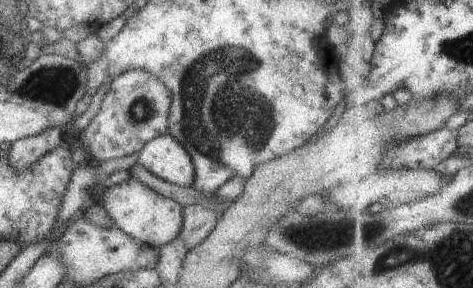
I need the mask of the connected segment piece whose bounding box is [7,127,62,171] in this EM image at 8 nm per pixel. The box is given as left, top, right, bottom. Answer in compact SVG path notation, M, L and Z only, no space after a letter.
M49 127L37 135L14 141L7 152L9 165L17 171L27 169L49 150L62 145L61 136L61 128Z

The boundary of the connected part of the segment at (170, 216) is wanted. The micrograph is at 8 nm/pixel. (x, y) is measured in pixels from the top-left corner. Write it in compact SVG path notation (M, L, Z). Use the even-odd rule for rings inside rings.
M130 176L121 184L108 184L103 191L100 204L105 213L118 230L125 232L134 240L158 250L180 234L183 223L181 206L143 186L136 178Z

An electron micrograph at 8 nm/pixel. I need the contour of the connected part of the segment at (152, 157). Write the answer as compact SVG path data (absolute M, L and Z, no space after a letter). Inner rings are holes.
M168 133L148 141L137 163L162 181L181 187L191 187L194 169L187 152Z

